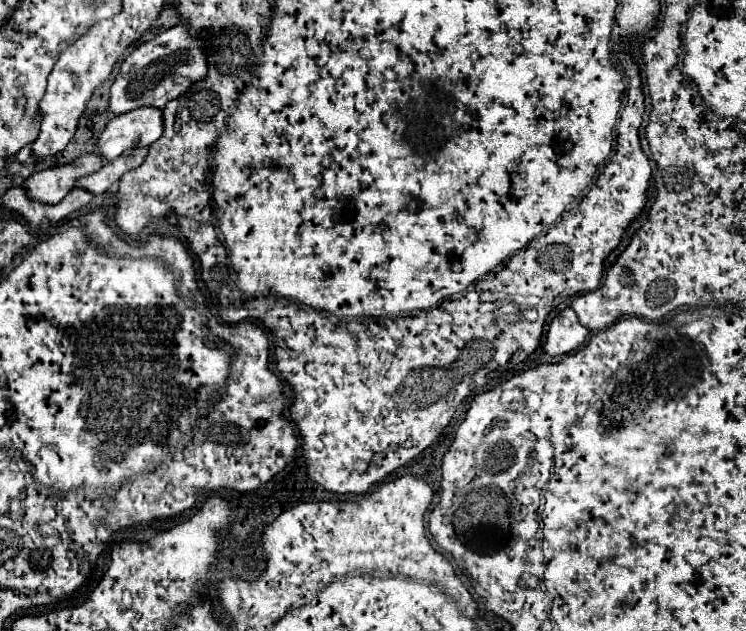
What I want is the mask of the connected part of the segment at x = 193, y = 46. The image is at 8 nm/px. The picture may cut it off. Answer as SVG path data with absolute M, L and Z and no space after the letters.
M187 25L171 27L149 41L143 41L135 47L119 67L119 75L115 77L109 89L109 111L113 115L123 115L139 107L157 107L163 109L167 101L183 95L189 85L201 81L207 73L203 41L199 37L189 35Z

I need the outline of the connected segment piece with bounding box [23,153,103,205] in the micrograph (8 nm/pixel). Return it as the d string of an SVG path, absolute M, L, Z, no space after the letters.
M91 153L91 155L83 155L83 157L75 159L73 163L37 171L23 183L25 195L33 201L39 201L45 205L55 205L73 189L73 183L79 177L95 173L101 167L103 167L101 157Z

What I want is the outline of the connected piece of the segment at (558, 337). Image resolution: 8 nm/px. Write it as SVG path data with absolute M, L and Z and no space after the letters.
M567 307L549 325L549 333L547 333L543 351L551 357L567 355L585 343L587 333L589 333L589 329L583 327L577 321L575 311L571 307Z

